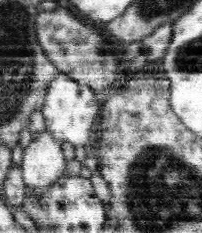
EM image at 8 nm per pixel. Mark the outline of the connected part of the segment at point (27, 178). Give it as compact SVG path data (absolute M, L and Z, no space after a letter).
M44 131L23 149L22 177L34 195L41 199L66 173L66 159L60 143Z

